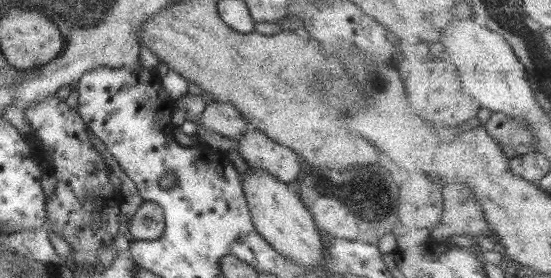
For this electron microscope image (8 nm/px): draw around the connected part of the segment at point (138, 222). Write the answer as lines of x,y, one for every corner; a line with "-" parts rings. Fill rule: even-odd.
142,201
129,222
131,240
143,243
156,240
164,230
163,210
152,201

